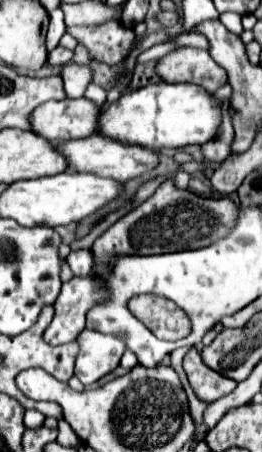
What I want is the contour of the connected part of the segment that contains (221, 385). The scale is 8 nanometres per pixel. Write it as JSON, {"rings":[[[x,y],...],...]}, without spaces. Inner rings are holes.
{"rings":[[[191,348],[187,352],[187,356],[183,360],[183,368],[185,368],[187,378],[189,378],[195,394],[199,396],[199,400],[213,402],[213,400],[227,396],[229,392],[233,392],[237,388],[235,380],[229,380],[229,378],[213,372],[209,366],[205,366],[205,362],[201,360],[201,356],[195,348]]]}

